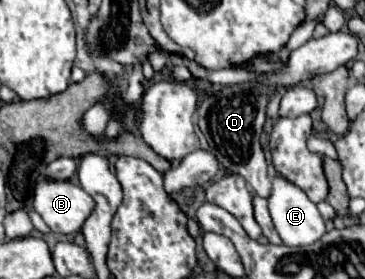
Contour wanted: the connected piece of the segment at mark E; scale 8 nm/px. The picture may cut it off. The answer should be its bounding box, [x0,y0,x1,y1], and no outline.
[268,175,326,247]

